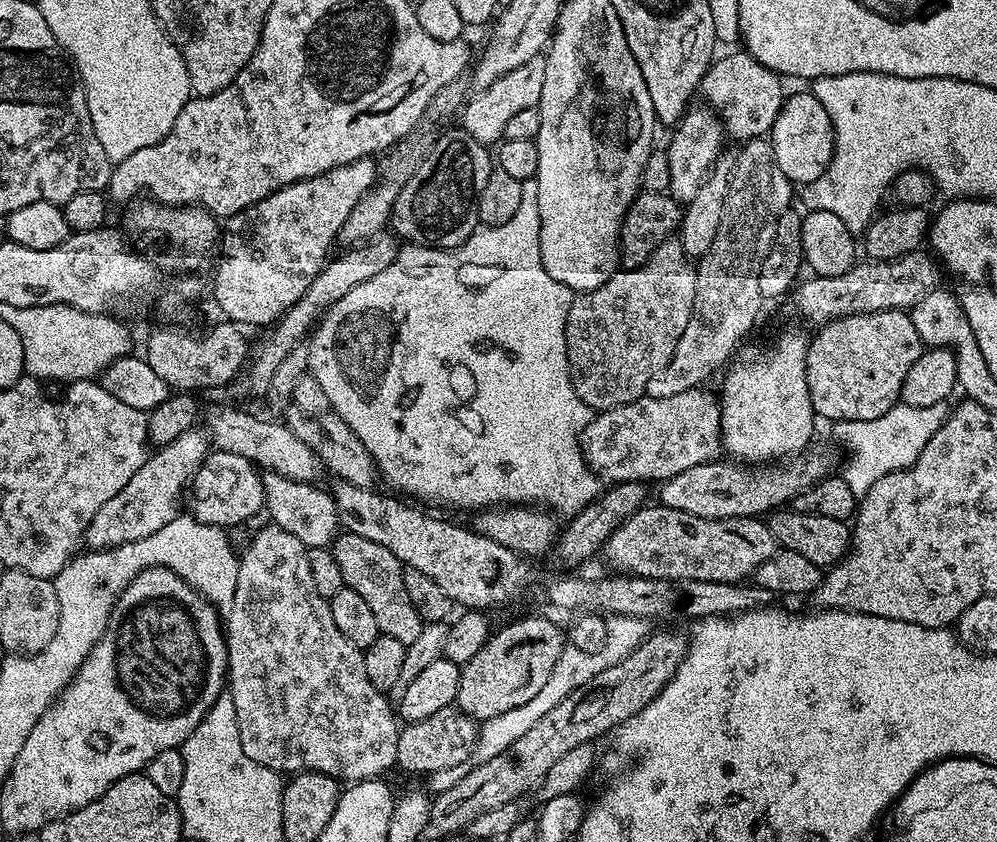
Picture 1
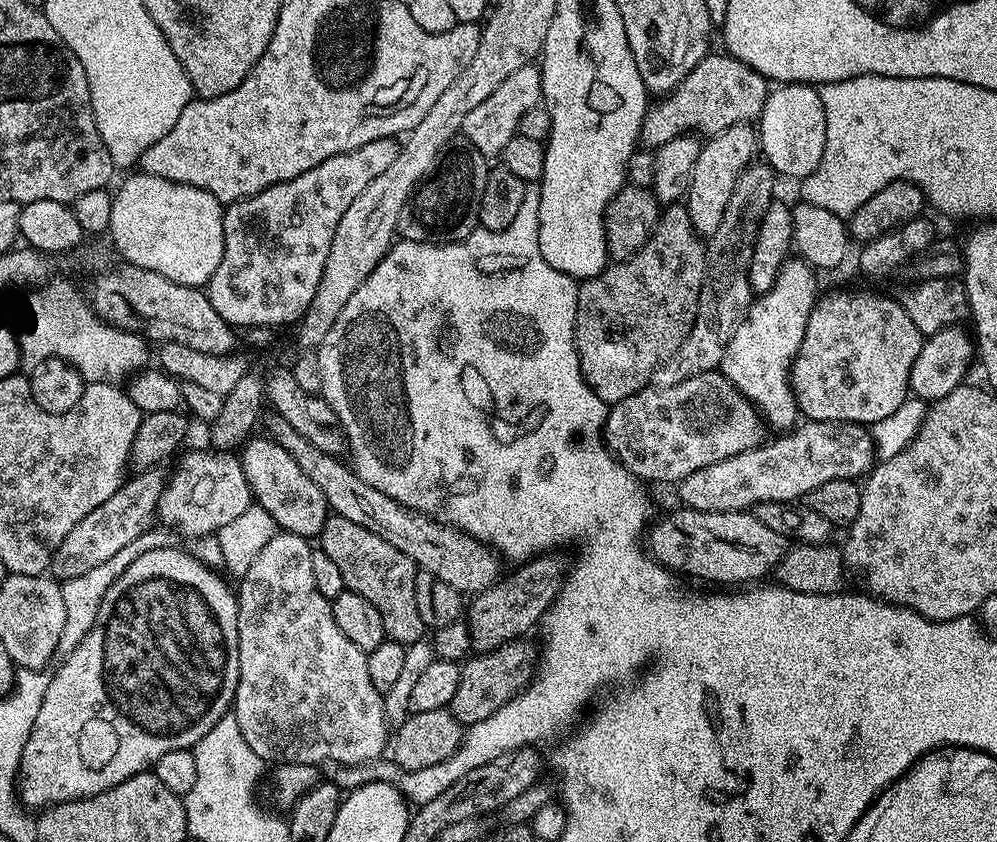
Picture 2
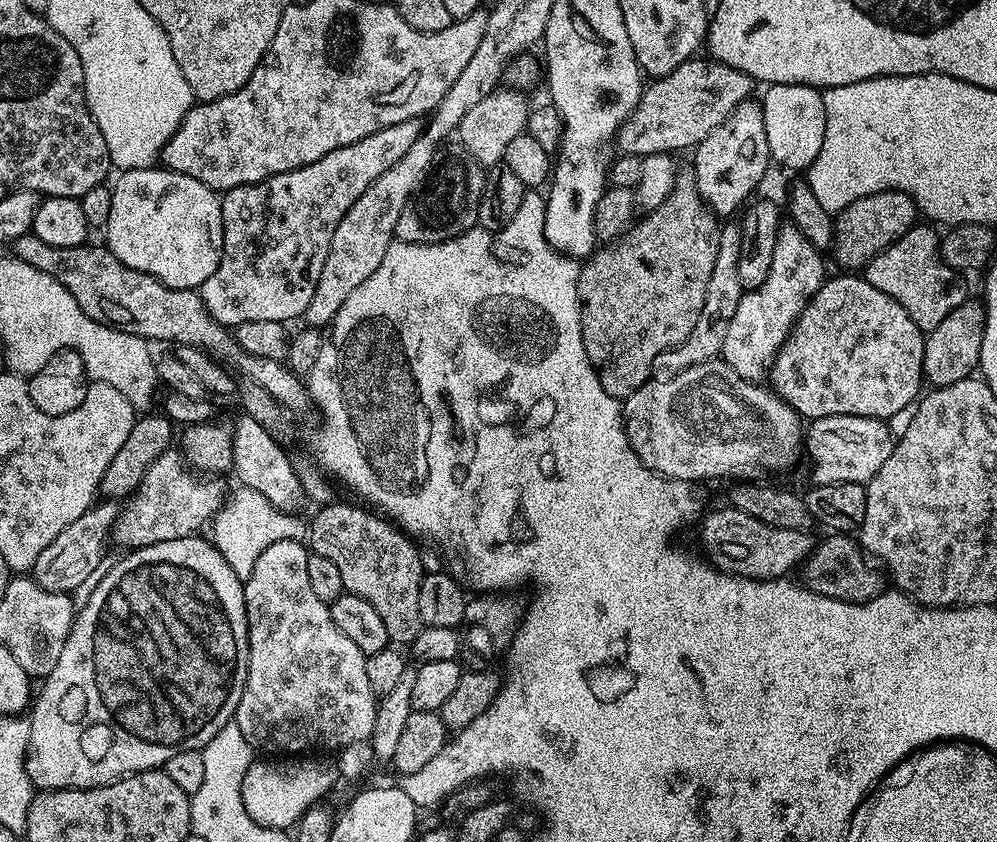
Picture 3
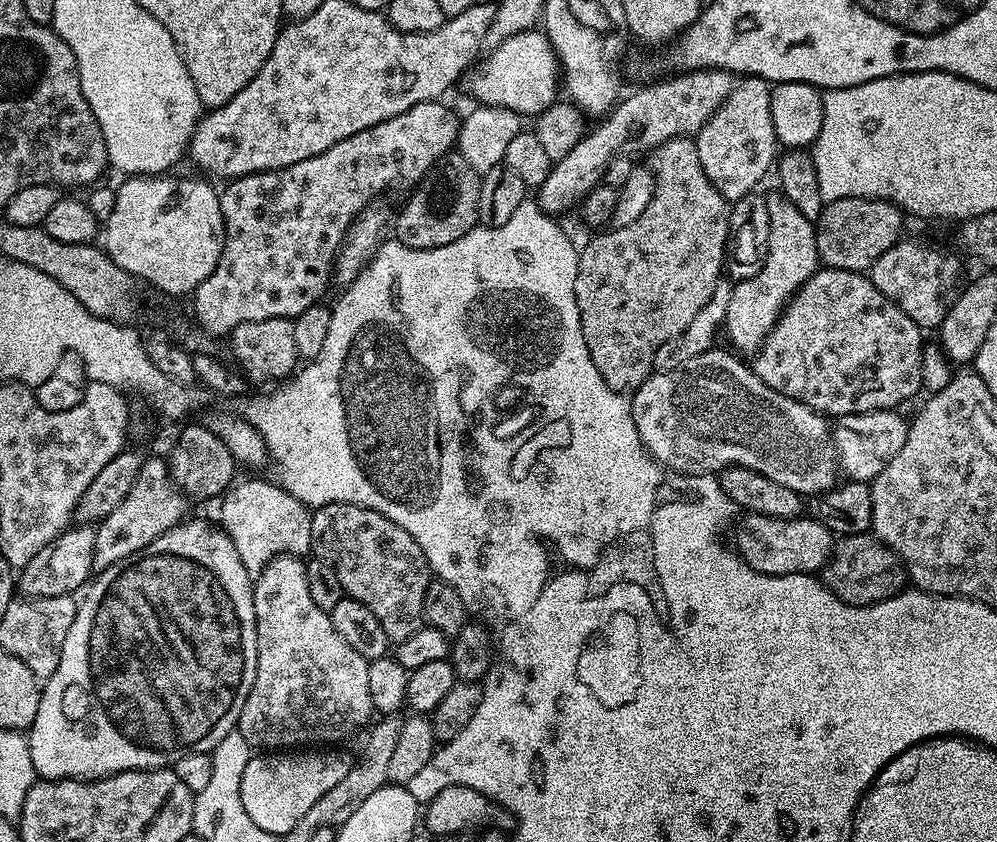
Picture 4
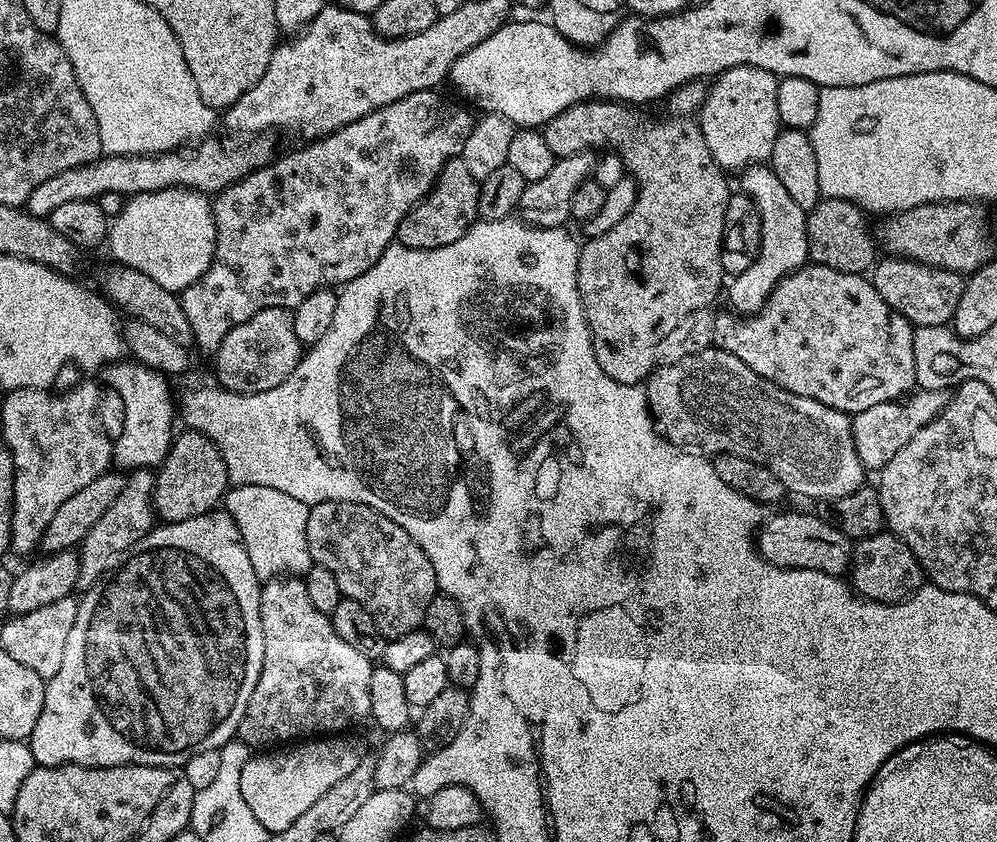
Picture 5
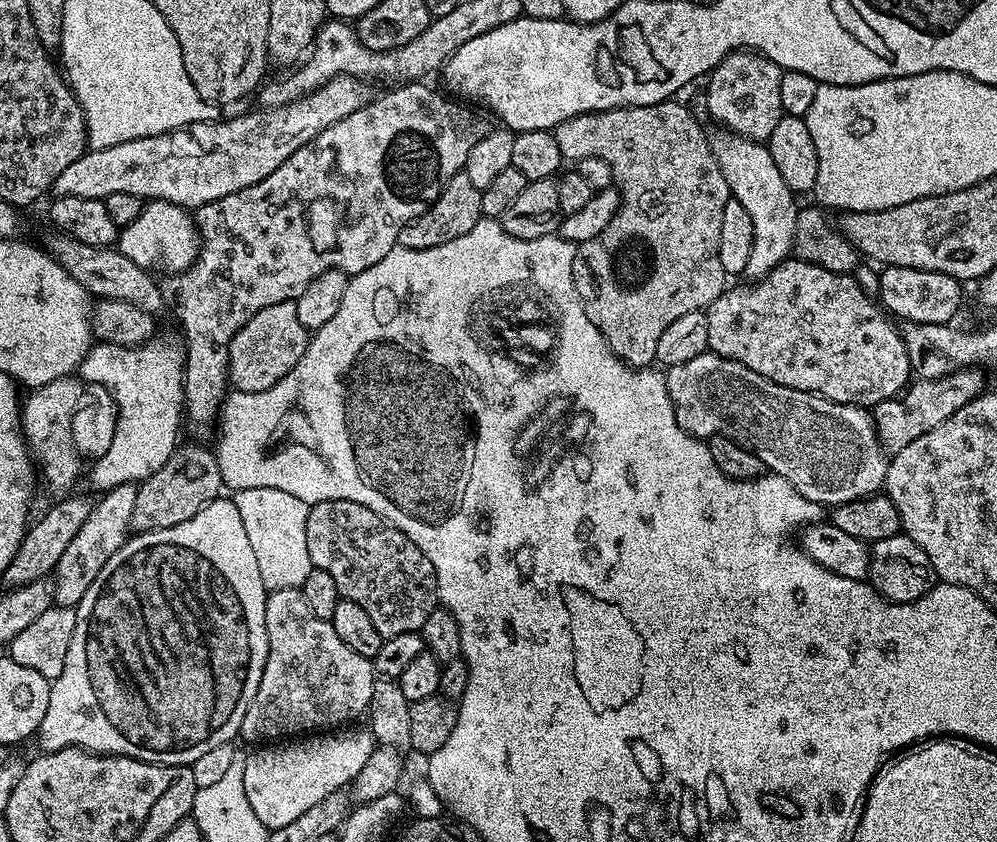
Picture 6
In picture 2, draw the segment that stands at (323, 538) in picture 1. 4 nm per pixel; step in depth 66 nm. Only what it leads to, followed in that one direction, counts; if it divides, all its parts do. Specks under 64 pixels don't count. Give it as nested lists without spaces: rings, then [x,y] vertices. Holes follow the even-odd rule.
[[[251,437],[243,445],[240,452],[243,473],[246,475],[247,484],[251,488],[255,503],[272,516],[281,531],[296,533],[307,540],[317,537],[324,528],[324,524],[330,515],[330,509],[324,494],[314,485],[311,479],[307,478],[305,473],[299,468],[298,463],[295,462],[294,458],[284,448],[269,437],[256,437]]]

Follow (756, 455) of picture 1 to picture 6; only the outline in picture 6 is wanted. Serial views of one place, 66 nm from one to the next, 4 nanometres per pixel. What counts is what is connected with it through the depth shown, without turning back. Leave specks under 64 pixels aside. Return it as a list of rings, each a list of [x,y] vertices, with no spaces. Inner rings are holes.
[[[727,130],[713,131],[710,136],[712,153],[726,178],[731,199],[742,202],[745,210],[750,210],[750,219],[754,222],[754,246],[750,258],[746,261],[743,275],[748,278],[768,276],[774,266],[793,255],[794,222],[798,211],[797,193],[786,184],[774,160],[770,156],[767,143],[759,140],[747,140],[736,132]]]

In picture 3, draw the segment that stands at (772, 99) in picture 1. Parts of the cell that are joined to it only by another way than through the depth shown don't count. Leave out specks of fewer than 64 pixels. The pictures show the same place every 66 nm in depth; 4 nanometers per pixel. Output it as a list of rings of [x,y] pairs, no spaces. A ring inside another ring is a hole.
[[[693,58],[678,70],[653,79],[643,89],[640,101],[624,119],[618,133],[618,148],[626,156],[653,156],[659,152],[676,154],[679,148],[695,149],[743,100],[753,95],[754,81],[742,70],[726,66],[721,60]]]

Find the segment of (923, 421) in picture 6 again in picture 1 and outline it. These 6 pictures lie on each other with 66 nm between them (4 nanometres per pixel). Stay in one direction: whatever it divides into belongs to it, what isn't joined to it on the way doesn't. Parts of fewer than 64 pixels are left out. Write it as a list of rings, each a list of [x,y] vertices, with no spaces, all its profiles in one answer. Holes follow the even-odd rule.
[[[717,458],[707,464],[690,466],[690,470],[682,470],[682,474],[674,474],[674,478],[663,481],[659,485],[658,500],[674,510],[698,514],[698,518],[707,520],[725,520],[735,516],[760,518],[787,505],[799,492],[829,475],[830,468],[826,461],[800,459],[804,458],[751,468],[740,462],[723,464],[723,459]]]

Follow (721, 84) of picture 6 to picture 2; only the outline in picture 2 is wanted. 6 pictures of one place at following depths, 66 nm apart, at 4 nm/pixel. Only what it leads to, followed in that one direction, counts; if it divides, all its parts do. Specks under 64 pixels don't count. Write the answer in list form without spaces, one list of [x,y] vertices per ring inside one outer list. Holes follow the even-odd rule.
[[[739,124],[722,130],[711,138],[705,139],[700,146],[698,162],[694,164],[694,174],[688,187],[686,207],[690,222],[701,237],[710,238],[722,223],[722,214],[738,178],[747,170],[758,156],[758,132],[752,124]]]

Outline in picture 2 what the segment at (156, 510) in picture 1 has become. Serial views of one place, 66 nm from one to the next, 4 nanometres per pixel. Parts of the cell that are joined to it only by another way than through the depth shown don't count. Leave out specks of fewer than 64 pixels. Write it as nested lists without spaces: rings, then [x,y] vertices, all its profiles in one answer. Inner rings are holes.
[[[152,468],[149,472],[136,472],[131,478],[121,483],[119,490],[110,494],[102,506],[90,510],[66,538],[62,538],[62,546],[54,554],[50,572],[55,579],[63,582],[70,578],[78,578],[86,574],[86,570],[94,570],[94,566],[102,566],[109,558],[114,558],[122,546],[130,546],[145,532],[153,527],[156,520],[158,498],[164,492],[166,476],[160,468]]]

